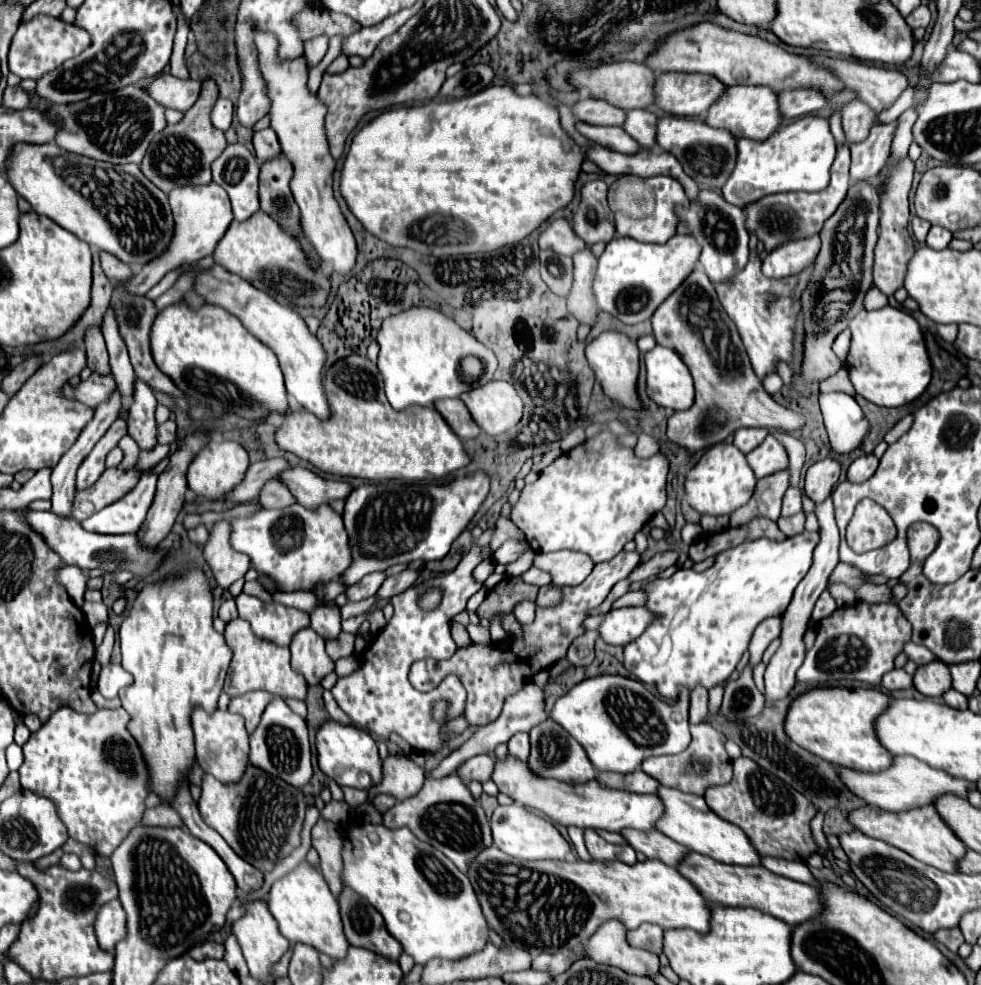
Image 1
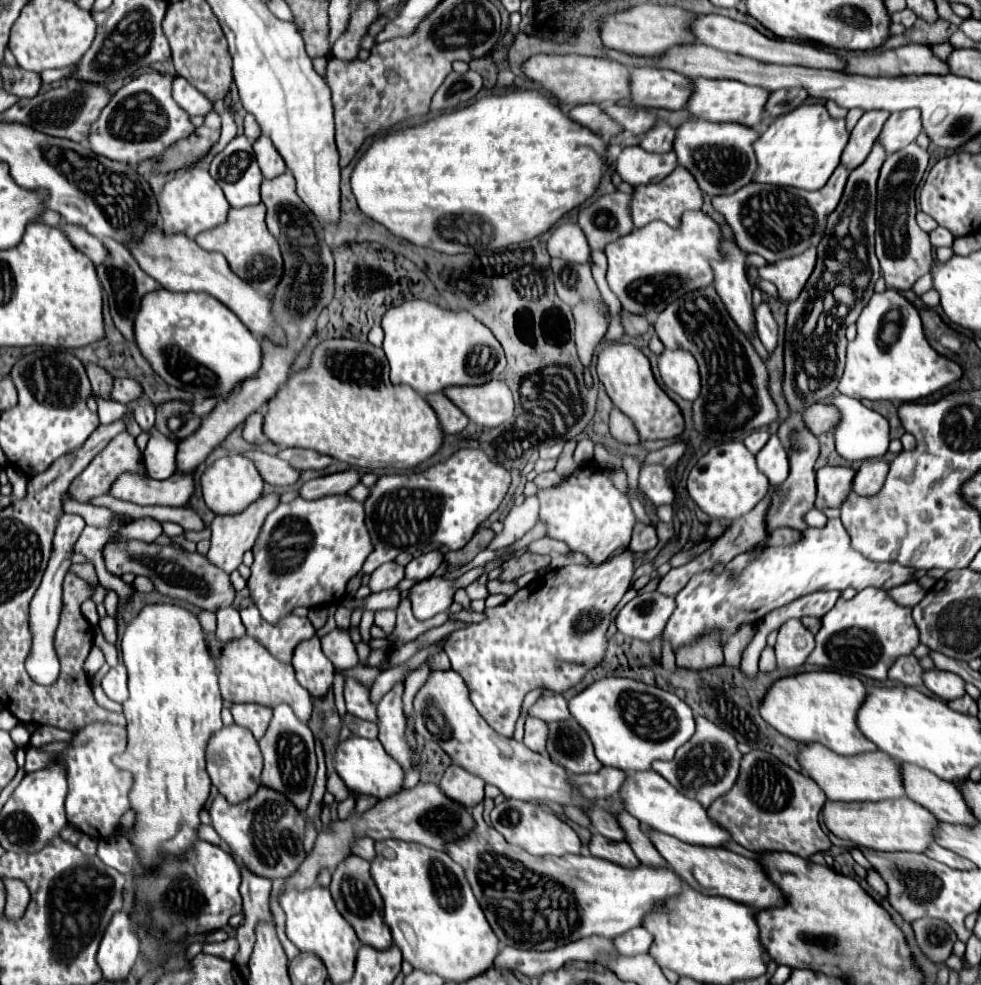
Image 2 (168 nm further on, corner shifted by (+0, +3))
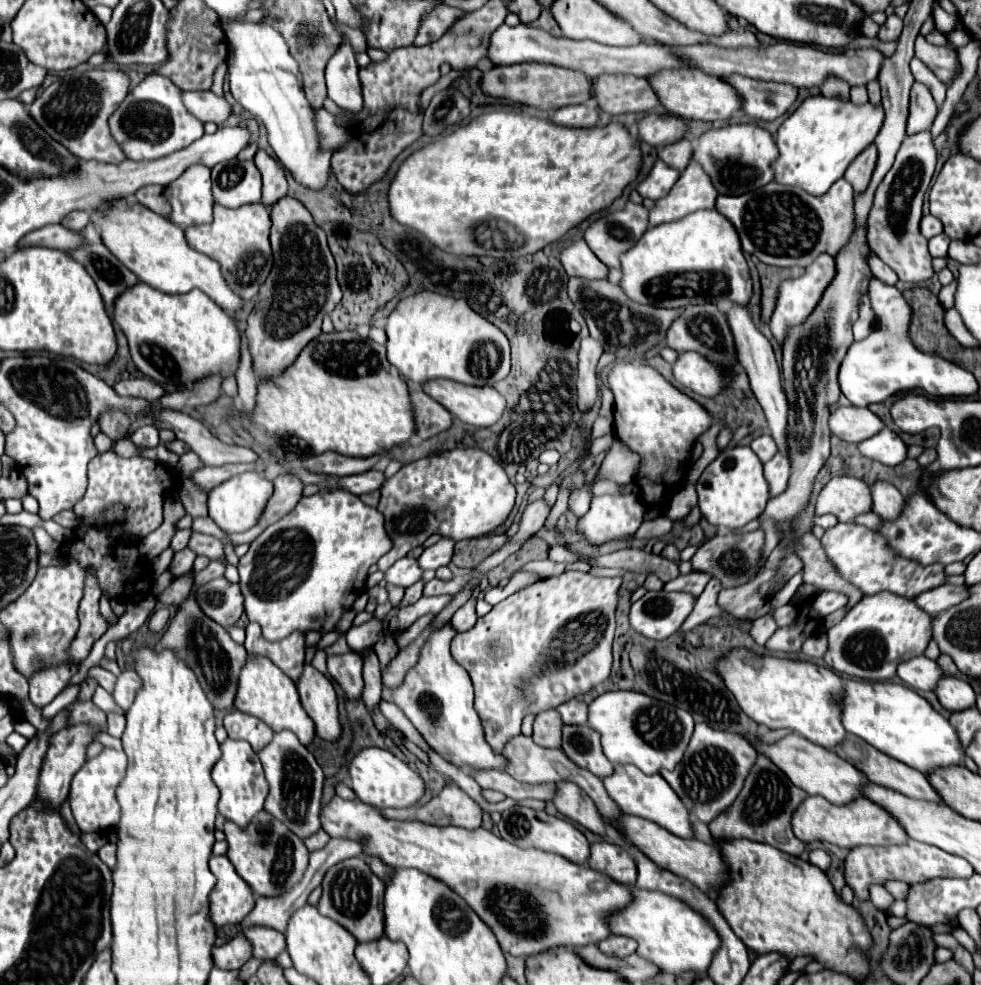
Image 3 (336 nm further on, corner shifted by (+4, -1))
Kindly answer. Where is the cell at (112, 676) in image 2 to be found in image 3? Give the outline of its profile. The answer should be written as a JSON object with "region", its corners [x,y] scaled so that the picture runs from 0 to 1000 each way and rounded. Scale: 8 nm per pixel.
{"region":[[[136,680],[125,682],[125,684],[119,688],[119,694],[117,694],[117,703],[115,703],[117,713],[119,713],[125,721],[129,721],[129,719],[136,715],[138,707],[140,707],[140,701],[142,701],[144,696],[146,696],[146,692],[144,692],[144,688],[142,688],[140,682],[136,682]]]}

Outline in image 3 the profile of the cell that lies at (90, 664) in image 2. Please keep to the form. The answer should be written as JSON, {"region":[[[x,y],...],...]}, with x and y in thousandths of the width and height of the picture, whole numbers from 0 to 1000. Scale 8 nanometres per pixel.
{"region":[[[62,674],[48,680],[42,680],[30,690],[30,711],[38,719],[48,717],[72,690],[78,682],[78,674]]]}

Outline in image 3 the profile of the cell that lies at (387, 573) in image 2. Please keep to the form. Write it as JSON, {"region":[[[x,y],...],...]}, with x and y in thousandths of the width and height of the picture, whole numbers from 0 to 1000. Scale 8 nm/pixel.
{"region":[[[409,566],[405,569],[394,581],[392,581],[392,589],[397,593],[403,593],[403,595],[419,595],[423,593],[427,587],[429,587],[431,579],[427,577],[425,573],[425,566]]]}

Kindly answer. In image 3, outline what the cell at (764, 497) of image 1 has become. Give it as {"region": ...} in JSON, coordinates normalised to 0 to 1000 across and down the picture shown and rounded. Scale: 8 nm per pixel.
{"region":[[[704,581],[700,585],[692,585],[690,589],[684,589],[678,593],[678,599],[692,599],[692,601],[702,601],[706,605],[713,605],[719,595],[723,591],[723,585],[721,583],[715,583],[715,581]]]}

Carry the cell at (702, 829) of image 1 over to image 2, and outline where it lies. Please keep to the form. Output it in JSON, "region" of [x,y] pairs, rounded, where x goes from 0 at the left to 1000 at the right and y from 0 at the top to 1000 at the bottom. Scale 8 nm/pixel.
{"region":[[[666,782],[643,784],[641,792],[637,792],[631,808],[633,808],[633,812],[637,812],[639,824],[643,828],[647,828],[653,837],[662,837],[662,841],[688,849],[694,855],[723,859],[723,861],[737,861],[741,855],[745,855],[745,847],[731,835],[723,832],[721,822],[710,812],[696,808],[692,802],[688,802],[678,790],[674,790]]]}

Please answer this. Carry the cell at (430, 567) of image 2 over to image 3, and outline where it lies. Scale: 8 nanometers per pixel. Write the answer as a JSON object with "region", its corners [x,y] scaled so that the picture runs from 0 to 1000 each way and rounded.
{"region":[[[456,544],[450,546],[445,552],[431,558],[431,562],[427,564],[427,575],[431,579],[445,579],[450,575],[456,575],[460,571],[462,556],[464,556],[464,548]]]}

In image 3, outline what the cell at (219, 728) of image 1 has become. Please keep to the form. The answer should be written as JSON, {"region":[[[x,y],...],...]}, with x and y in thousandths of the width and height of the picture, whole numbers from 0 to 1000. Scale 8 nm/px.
{"region":[[[231,749],[225,755],[225,770],[217,778],[215,790],[217,790],[217,794],[221,796],[221,800],[225,804],[223,826],[229,832],[238,832],[244,841],[252,841],[252,837],[258,832],[258,828],[268,822],[270,810],[274,806],[274,798],[272,798],[266,774],[264,774],[262,765],[258,763],[256,755],[250,753],[250,751]]]}

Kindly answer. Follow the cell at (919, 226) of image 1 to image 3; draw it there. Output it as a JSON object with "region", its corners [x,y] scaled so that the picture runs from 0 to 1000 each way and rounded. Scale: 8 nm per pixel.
{"region":[[[949,217],[947,219],[941,219],[941,223],[939,223],[939,238],[943,242],[951,242],[951,240],[955,240],[959,236],[961,236],[961,225],[959,223],[955,223]]]}

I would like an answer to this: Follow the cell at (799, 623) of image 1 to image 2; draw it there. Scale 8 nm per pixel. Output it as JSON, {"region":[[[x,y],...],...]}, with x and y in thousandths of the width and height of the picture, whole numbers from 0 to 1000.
{"region":[[[804,627],[796,638],[790,654],[792,678],[814,678],[831,656],[829,644],[817,634],[814,627]]]}

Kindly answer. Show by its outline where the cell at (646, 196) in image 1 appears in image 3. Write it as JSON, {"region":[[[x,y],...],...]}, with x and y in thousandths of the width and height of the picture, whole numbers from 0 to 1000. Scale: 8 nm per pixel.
{"region":[[[706,162],[702,171],[694,177],[682,199],[672,203],[668,211],[662,217],[662,227],[672,229],[678,225],[688,225],[694,223],[696,219],[717,213],[717,211],[727,211],[731,203],[731,193],[715,166]]]}

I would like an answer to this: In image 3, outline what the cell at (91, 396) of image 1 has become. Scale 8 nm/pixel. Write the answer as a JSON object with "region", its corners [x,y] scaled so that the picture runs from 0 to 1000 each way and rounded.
{"region":[[[136,384],[136,386],[123,386],[117,392],[117,398],[123,402],[142,402],[142,404],[150,404],[154,408],[162,406],[168,396],[166,392],[162,392],[160,388],[152,386],[152,384]]]}

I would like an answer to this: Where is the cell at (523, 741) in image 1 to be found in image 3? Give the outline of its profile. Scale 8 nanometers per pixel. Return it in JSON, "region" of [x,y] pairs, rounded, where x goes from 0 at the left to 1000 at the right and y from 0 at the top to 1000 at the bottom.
{"region":[[[568,721],[551,723],[543,735],[543,751],[556,759],[572,759],[574,731]]]}

